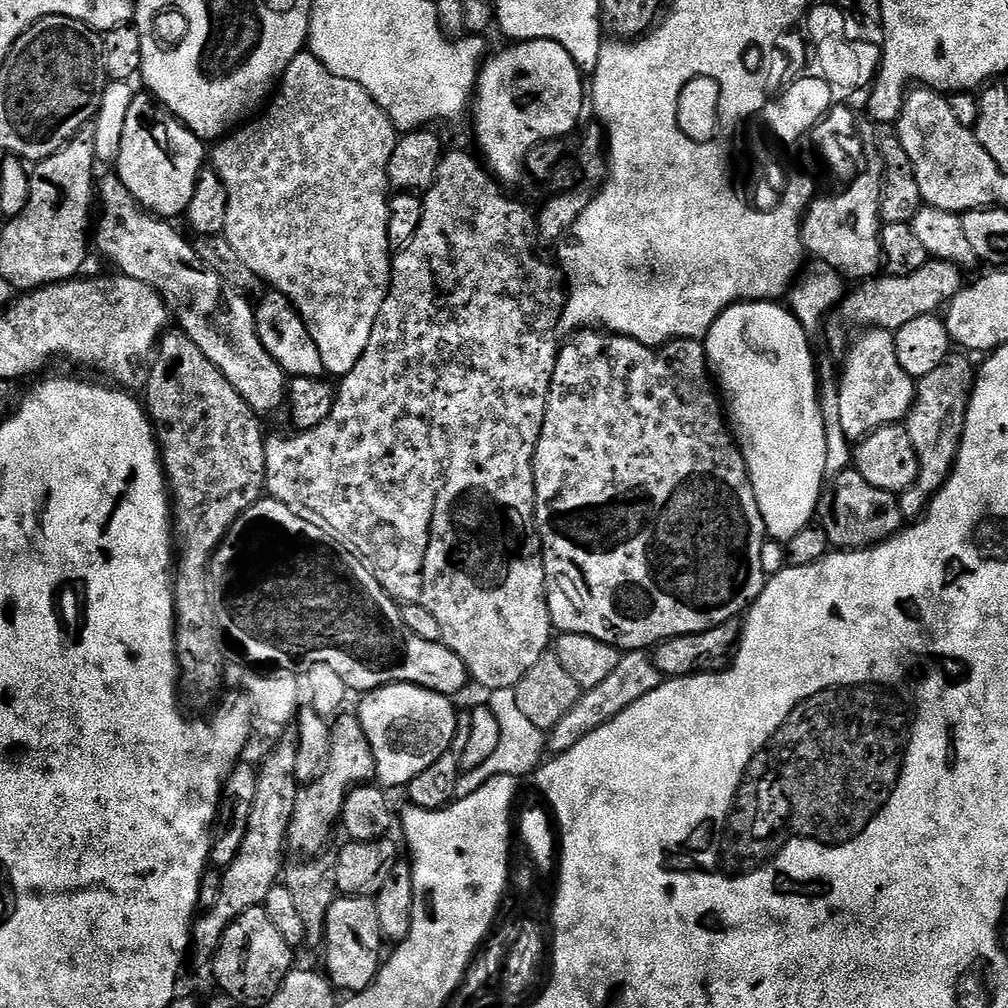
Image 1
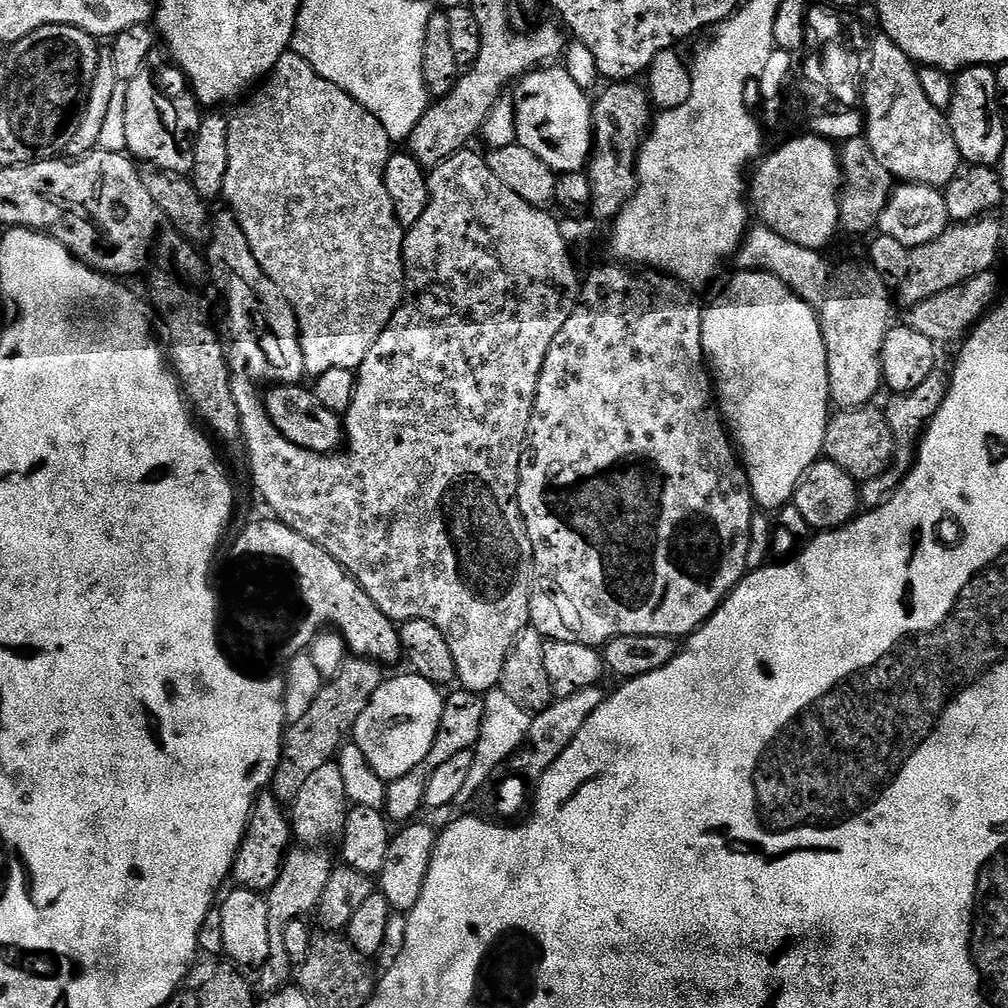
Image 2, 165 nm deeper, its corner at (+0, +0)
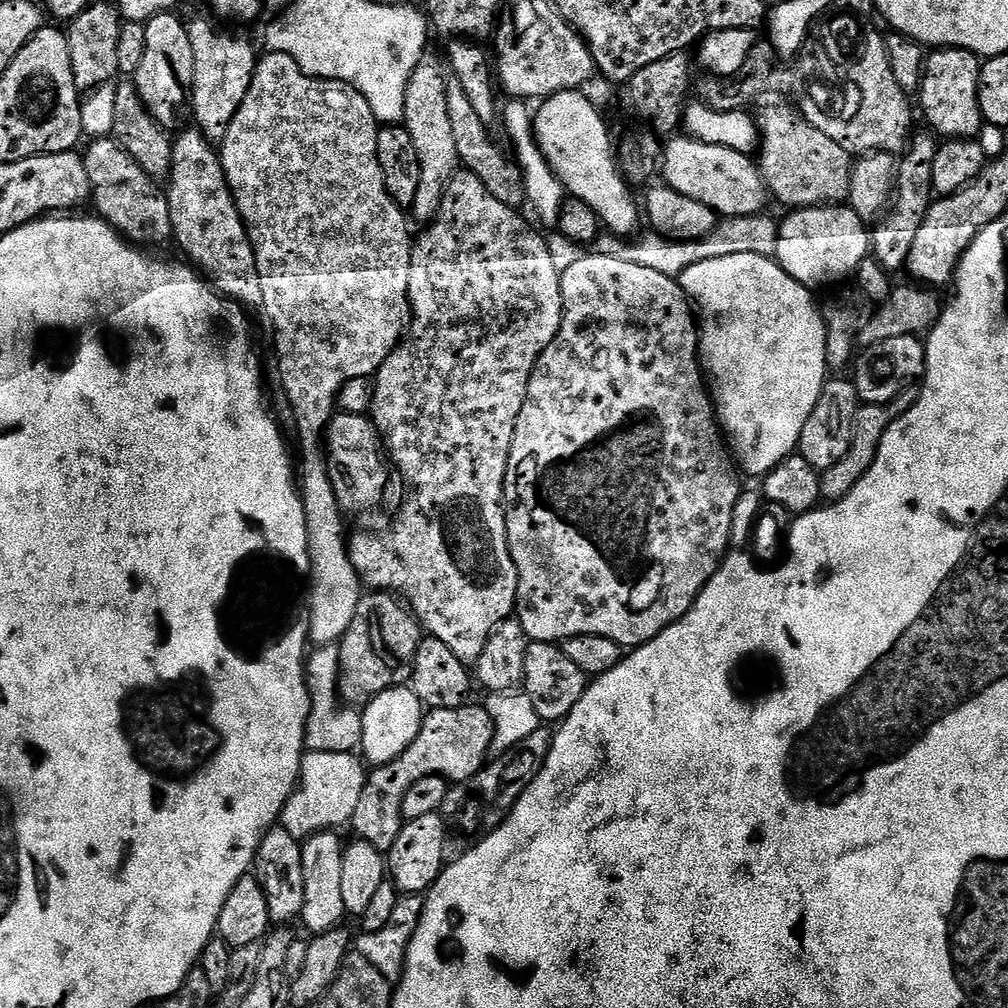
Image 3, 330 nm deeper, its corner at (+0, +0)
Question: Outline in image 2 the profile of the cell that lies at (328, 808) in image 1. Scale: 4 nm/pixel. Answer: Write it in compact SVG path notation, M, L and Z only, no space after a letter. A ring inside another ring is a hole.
M296 846L289 851L284 859L282 870L278 874L278 882L266 893L268 913L270 914L270 954L266 962L260 965L255 973L254 988L261 997L273 996L275 992L289 987L294 976L294 965L290 954L286 952L283 935L286 928L295 920L304 920L307 912L315 913L320 906L322 893L326 891L326 882L330 882L330 874L334 861L324 853L320 846Z

